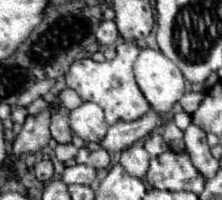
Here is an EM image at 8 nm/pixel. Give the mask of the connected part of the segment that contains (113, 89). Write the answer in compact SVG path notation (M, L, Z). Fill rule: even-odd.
M120 43L116 47L116 57L112 61L96 63L92 59L80 59L74 61L66 73L66 87L74 89L82 101L92 101L102 107L106 113L106 123L112 125L116 121L136 121L142 115L150 111L148 101L144 99L142 91L138 89L132 73L132 65L140 53L140 47L136 43Z

